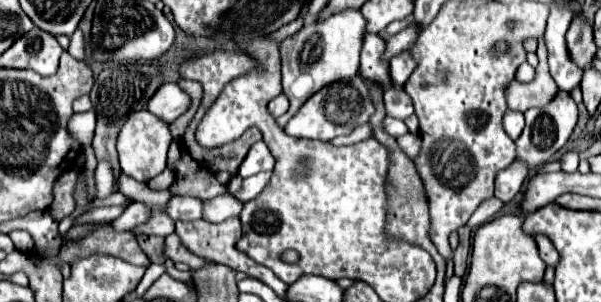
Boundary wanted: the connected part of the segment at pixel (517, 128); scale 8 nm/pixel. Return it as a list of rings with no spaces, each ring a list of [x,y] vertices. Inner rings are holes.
[[[507,111],[507,115],[503,117],[503,127],[507,131],[507,135],[511,139],[517,139],[525,127],[525,119],[523,119],[523,113],[519,111]]]

